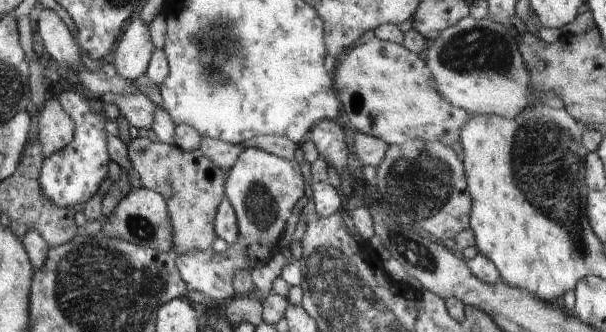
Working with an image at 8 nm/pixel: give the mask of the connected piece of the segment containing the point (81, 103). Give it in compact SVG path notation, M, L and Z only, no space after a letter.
M61 90L58 100L65 108L65 112L69 114L69 118L73 120L75 134L73 134L73 140L64 149L46 157L41 167L39 186L47 200L51 200L60 209L66 210L76 204L89 201L89 198L93 198L97 194L101 182L107 176L109 154L107 154L107 134L105 134L105 126L103 126L105 116L101 112L95 112L91 108L91 104L77 92Z

